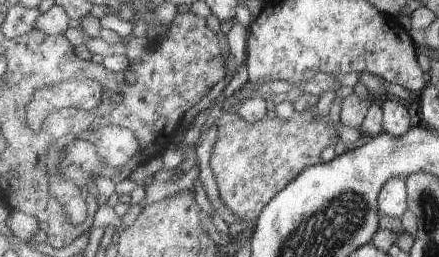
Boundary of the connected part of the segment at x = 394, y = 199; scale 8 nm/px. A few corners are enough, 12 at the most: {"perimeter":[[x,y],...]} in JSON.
{"perimeter":[[394,177],[382,189],[379,212],[401,218],[409,211],[407,179]]}

